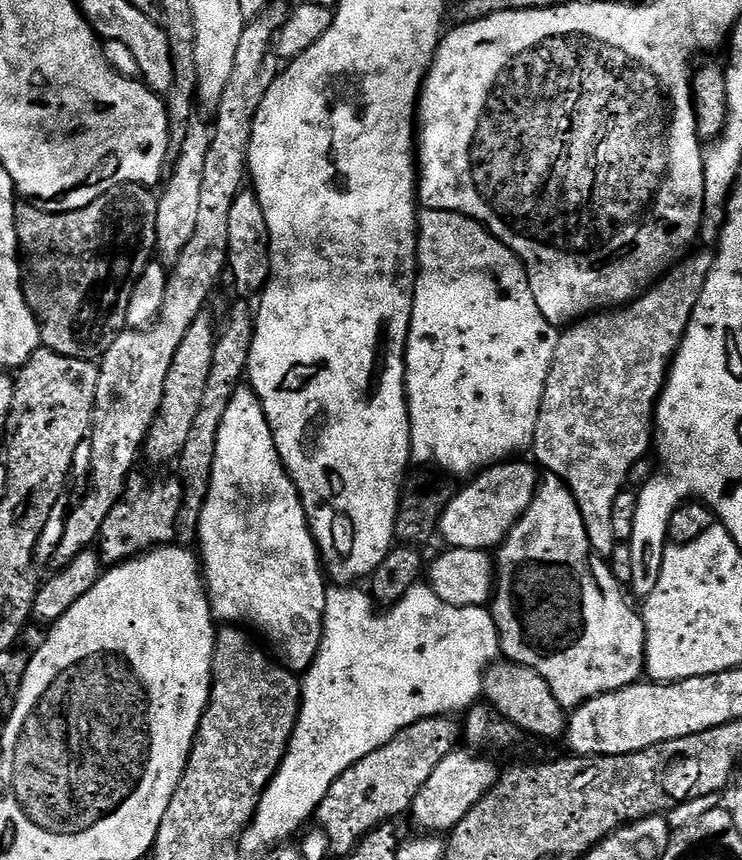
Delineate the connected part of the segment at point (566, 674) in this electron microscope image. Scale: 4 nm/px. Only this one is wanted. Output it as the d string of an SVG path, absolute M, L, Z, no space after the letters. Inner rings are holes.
M544 474L539 477L536 493L526 514L522 514L522 518L512 527L508 537L499 547L498 555L494 560L494 595L490 601L490 611L500 635L500 651L511 663L526 666L537 672L542 678L546 678L554 698L558 698L558 702L565 710L575 710L592 698L610 694L614 690L622 690L626 686L637 683L645 675L644 621L641 613L637 609L635 612L628 605L629 597L626 595L625 589L614 578L609 561L592 551L590 538L586 534L586 526L582 522L582 514L578 510L578 502L571 490L557 476Z

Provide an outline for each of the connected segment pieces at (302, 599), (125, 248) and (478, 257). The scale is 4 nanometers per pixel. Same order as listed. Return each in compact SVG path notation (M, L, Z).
M240 386L234 390L233 397L230 398L226 409L226 414L222 417L221 428L217 434L217 452L213 462L209 494L205 500L204 509L201 512L198 531L199 540L198 556L202 561L204 583L208 590L208 604L212 608L213 621L223 622L228 626L249 626L248 624L253 624L276 647L274 656L281 668L286 668L293 674L307 672L310 665L316 661L316 655L322 642L322 634L324 633L324 611L326 610L326 594L328 593L326 583L324 584L326 573L322 567L320 554L316 547L316 539L312 537L312 530L308 527L308 515L304 513L304 504L300 501L298 490L294 486L294 482L289 478L288 471L284 468L284 463L280 461L278 446L274 442L272 431L266 422L266 414L262 410L262 402L256 396L256 393L252 391L251 387L248 386Z
M123 184L106 190L90 206L73 212L45 212L34 204L16 205L16 243L22 265L24 297L40 327L40 342L70 358L99 361L110 350L114 338L126 328L126 309L130 294L142 270L153 263L156 252L158 196L140 184Z
M442 210L421 211L418 216L416 266L418 275L414 290L412 321L408 331L408 349L404 352L404 389L408 391L408 417L412 427L412 460L420 463L417 465L431 466L453 477L468 478L477 470L499 464L505 458L515 457L512 455L522 451L523 448L526 450L532 448L532 439L536 433L536 423L544 397L544 383L550 374L550 366L554 362L554 350L560 341L560 332L557 325L551 324L542 314L542 310L538 310L538 302L534 302L534 290L530 290L528 272L524 269L522 261L483 224L472 220L469 216L463 216L460 212Z

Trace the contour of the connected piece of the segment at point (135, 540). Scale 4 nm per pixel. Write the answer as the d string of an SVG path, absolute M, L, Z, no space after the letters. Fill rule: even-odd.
M133 474L128 477L128 487L120 501L102 522L98 551L104 566L123 564L124 561L142 556L153 548L171 545L177 539L176 523L182 509L183 487L179 479L151 480L148 476Z

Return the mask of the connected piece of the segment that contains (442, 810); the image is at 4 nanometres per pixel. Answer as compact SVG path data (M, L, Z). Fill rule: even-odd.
M454 750L438 762L434 774L426 778L426 786L418 790L410 809L414 823L428 834L448 834L470 814L470 810L487 794L500 779L501 769L496 768L492 760L484 756L475 756L472 752ZM444 832L444 833L440 833Z

